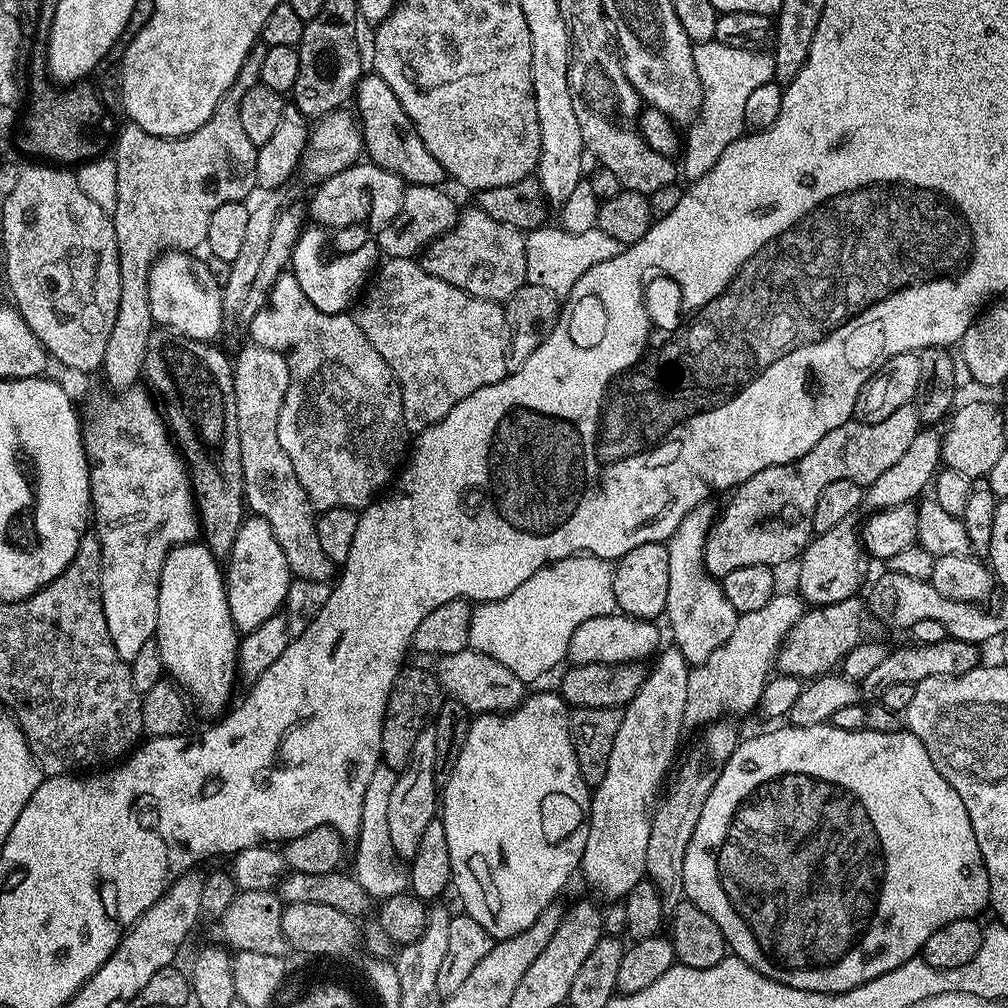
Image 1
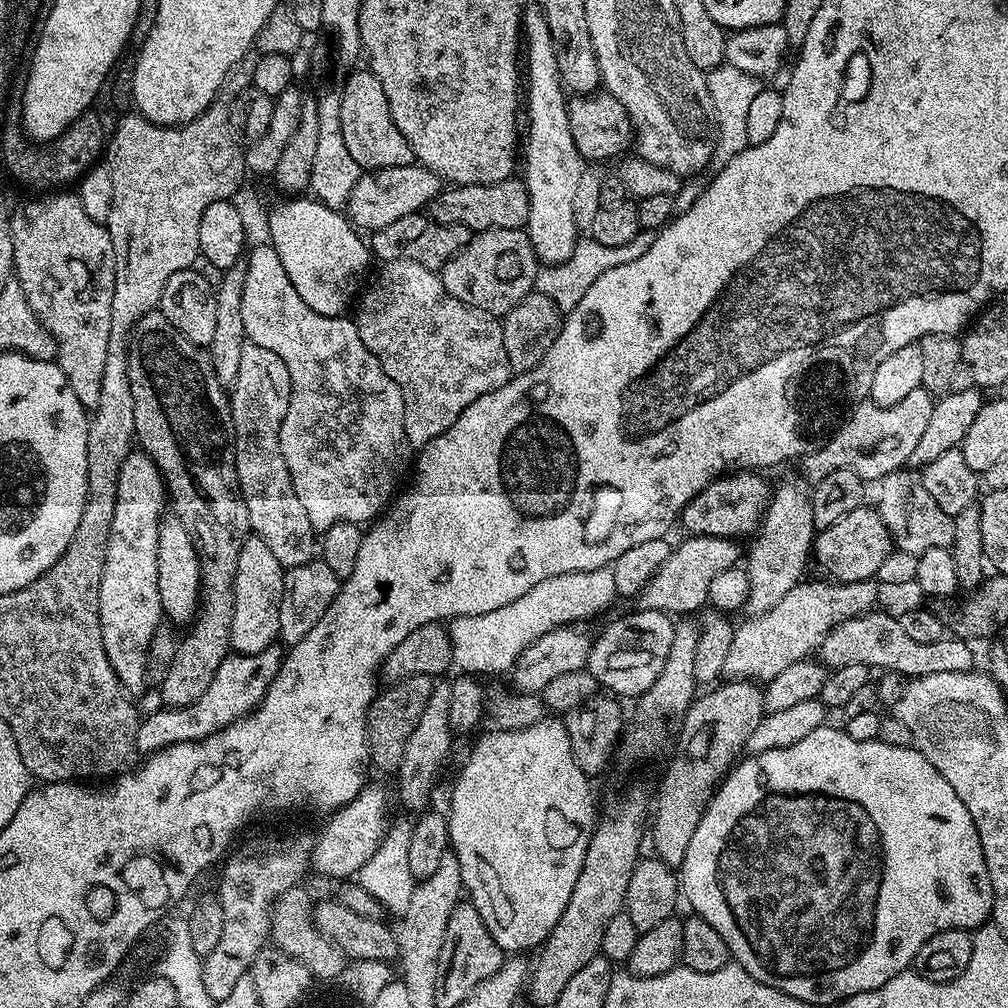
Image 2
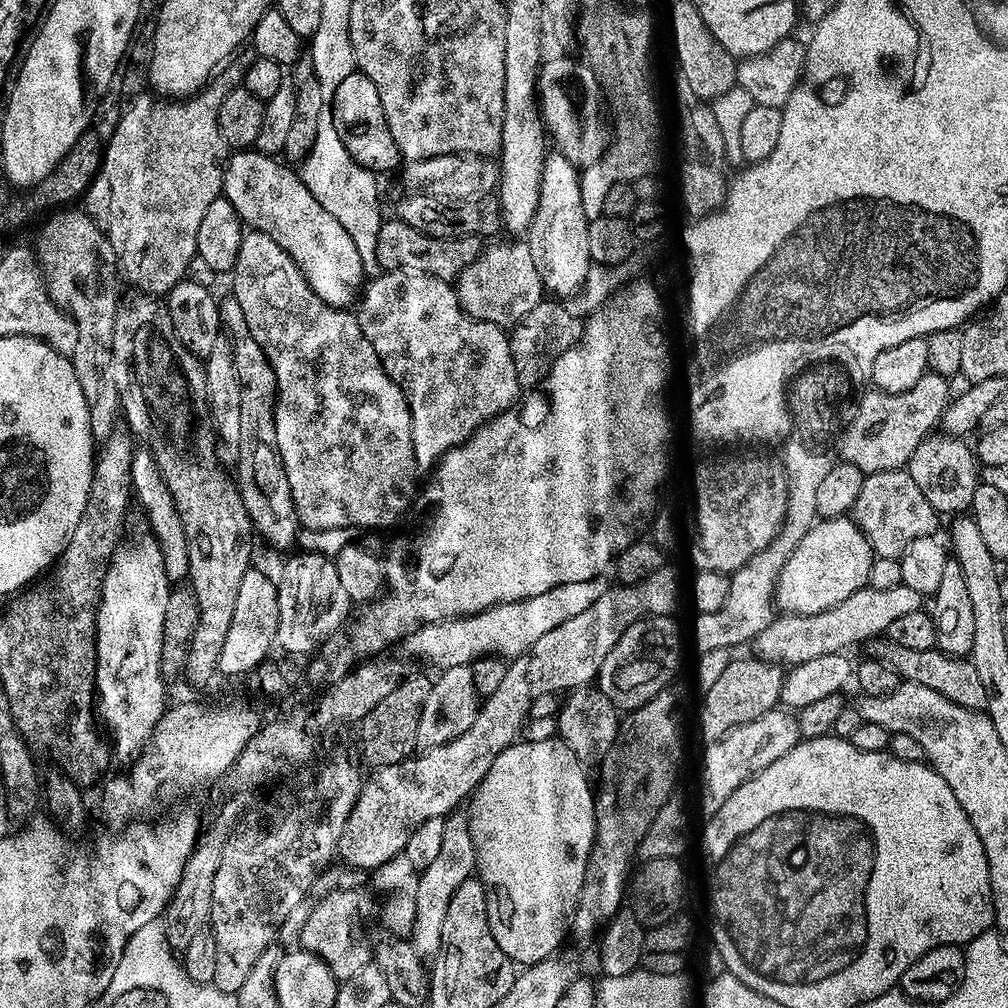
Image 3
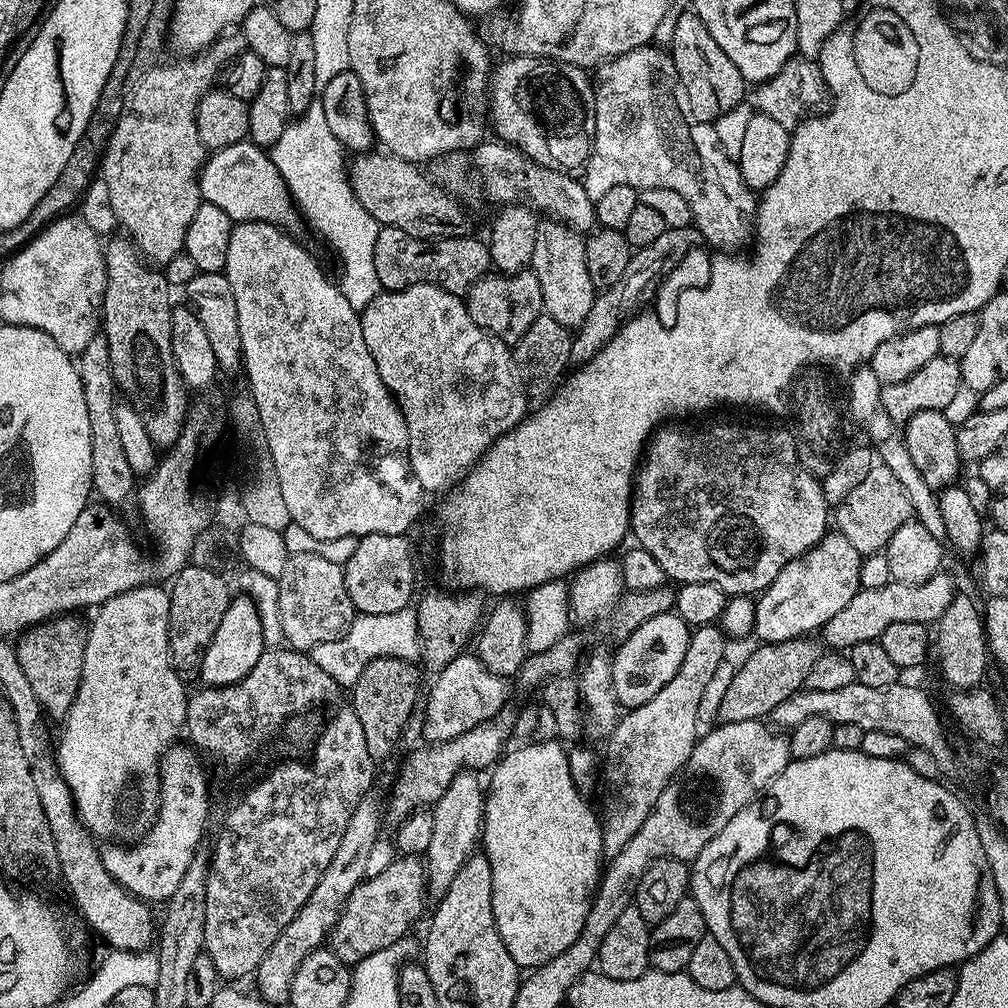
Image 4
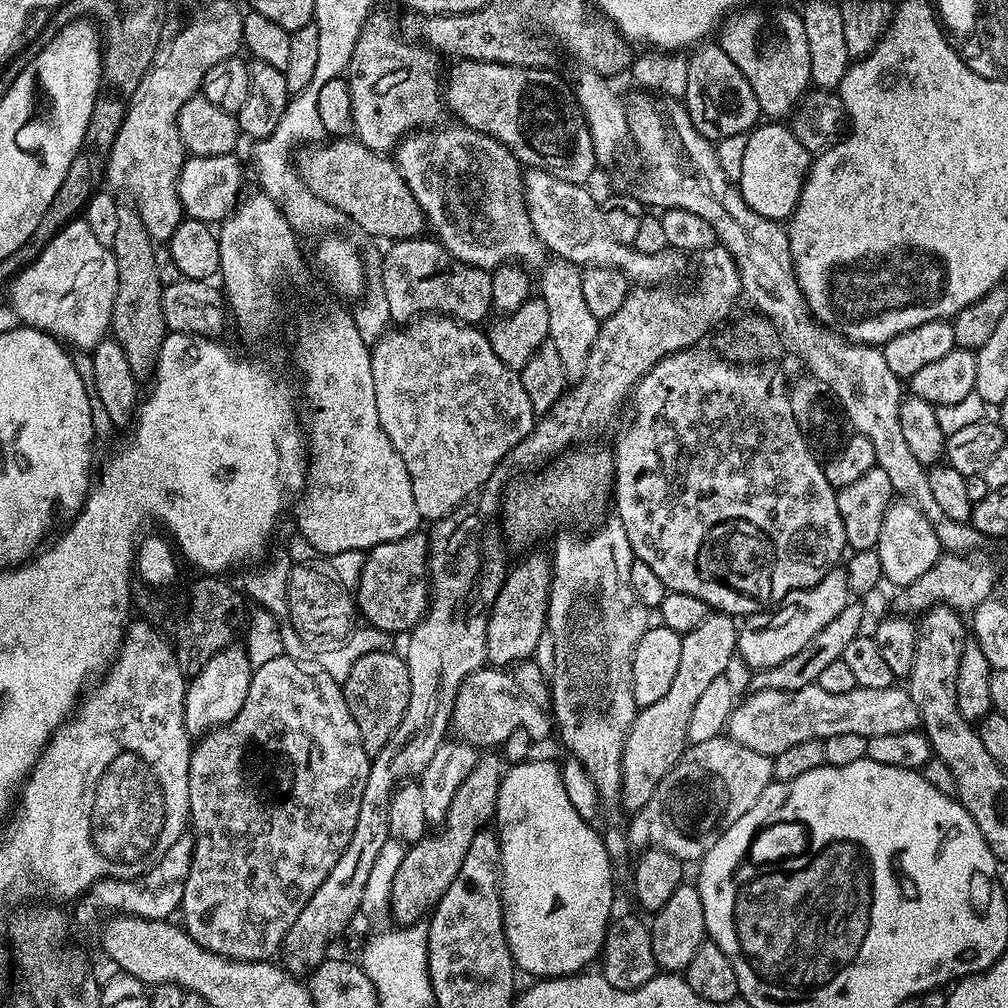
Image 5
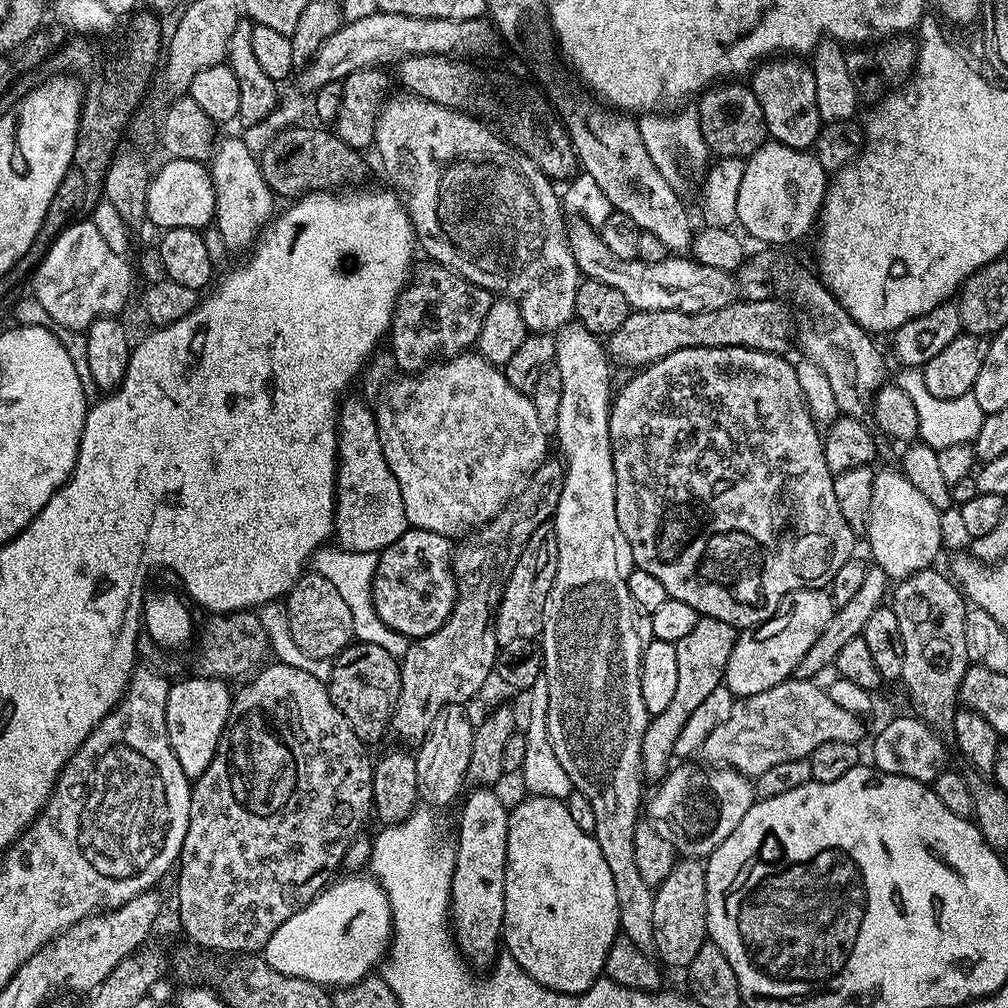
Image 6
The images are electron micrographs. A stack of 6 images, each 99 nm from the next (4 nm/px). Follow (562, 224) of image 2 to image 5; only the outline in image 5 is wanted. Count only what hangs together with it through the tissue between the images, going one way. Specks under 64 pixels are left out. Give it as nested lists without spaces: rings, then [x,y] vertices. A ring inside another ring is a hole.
[[[556,258],[551,262],[543,265],[539,273],[540,284],[538,280],[539,295],[546,302],[546,311],[550,314],[548,340],[554,350],[558,350],[558,358],[562,358],[565,373],[569,377],[578,378],[584,372],[590,346],[594,346],[594,338],[598,336],[600,321],[596,320],[594,314],[590,314],[589,308],[586,307],[586,298],[582,294],[581,269],[569,260]]]

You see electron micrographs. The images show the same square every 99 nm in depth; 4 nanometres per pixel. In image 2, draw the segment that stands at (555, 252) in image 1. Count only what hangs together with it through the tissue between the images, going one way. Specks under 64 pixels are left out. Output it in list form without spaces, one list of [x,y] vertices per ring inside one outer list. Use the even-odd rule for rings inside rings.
[[[641,229],[641,232],[623,246],[610,247],[591,238],[581,239],[577,241],[574,251],[566,262],[545,265],[537,271],[534,290],[545,294],[558,305],[562,312],[571,312],[574,306],[582,300],[582,295],[586,290],[594,284],[594,279],[607,270],[612,270],[616,266],[629,265],[630,262],[643,256],[646,251],[650,250],[654,238],[655,231],[653,229]]]

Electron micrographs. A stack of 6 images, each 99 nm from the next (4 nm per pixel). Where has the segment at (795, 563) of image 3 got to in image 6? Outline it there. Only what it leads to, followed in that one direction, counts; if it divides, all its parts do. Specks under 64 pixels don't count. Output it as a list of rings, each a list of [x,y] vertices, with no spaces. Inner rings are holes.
[[[799,588],[788,592],[780,600],[775,614],[770,619],[756,625],[751,630],[741,631],[737,635],[734,650],[730,650],[730,658],[726,662],[723,687],[732,691],[733,697],[743,698],[762,694],[762,690],[770,690],[789,679],[795,673],[798,662],[802,662],[802,658],[806,658],[806,650],[810,650],[810,646],[814,646],[818,634],[822,634],[822,630],[826,630],[826,622],[830,622],[833,611],[832,597],[824,588]]]

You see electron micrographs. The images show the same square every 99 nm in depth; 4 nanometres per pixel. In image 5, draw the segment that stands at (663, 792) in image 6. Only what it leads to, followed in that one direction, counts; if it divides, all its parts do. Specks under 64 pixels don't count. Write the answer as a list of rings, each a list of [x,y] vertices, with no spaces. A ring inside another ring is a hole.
[[[721,734],[710,738],[710,742],[685,747],[680,761],[665,774],[662,782],[658,782],[654,794],[650,794],[650,802],[646,802],[646,806],[639,808],[631,817],[632,825],[626,828],[628,843],[636,850],[657,848],[685,862],[699,861],[711,850],[714,842],[718,842],[718,838],[722,838],[722,834],[730,830],[730,826],[734,826],[734,822],[738,822],[738,818],[742,818],[754,802],[758,802],[762,790],[766,790],[771,783],[772,757],[758,754],[728,739],[727,735]]]

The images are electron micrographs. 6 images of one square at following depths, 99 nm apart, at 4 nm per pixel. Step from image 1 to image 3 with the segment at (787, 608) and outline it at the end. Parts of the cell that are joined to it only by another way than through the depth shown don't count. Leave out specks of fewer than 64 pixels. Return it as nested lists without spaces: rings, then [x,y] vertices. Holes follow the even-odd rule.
[[[905,584],[890,586],[890,590],[863,588],[850,594],[846,602],[838,602],[838,606],[822,610],[822,614],[777,615],[770,622],[770,626],[766,626],[766,630],[762,630],[762,634],[756,636],[754,652],[759,659],[771,660],[773,664],[781,666],[809,662],[810,659],[820,658],[823,655],[847,653],[850,650],[848,648],[854,647],[855,644],[864,646],[869,640],[883,637],[892,622],[921,608],[922,597],[918,594],[918,590],[910,590],[910,586]]]

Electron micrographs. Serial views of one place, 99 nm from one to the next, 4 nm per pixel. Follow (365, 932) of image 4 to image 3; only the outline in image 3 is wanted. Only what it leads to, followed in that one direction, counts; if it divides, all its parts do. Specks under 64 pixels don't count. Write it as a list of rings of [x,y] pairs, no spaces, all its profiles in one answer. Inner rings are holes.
[[[341,887],[335,892],[328,892],[327,895],[317,899],[310,907],[310,918],[302,930],[298,944],[305,952],[312,952],[322,962],[330,966],[337,981],[343,982],[354,978],[358,970],[373,963],[374,948],[364,937],[364,920],[372,915],[377,915],[378,904],[372,901],[372,896],[364,888]]]

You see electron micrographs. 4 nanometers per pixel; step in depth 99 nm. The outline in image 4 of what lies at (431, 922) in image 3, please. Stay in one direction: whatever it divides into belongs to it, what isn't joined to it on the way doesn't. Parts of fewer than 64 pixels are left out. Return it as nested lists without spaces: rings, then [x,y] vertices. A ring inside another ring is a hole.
[[[475,771],[457,772],[455,778],[446,786],[442,798],[431,805],[434,831],[426,853],[426,892],[433,901],[444,897],[454,882],[454,874],[477,851],[478,841],[484,827],[485,789]]]

